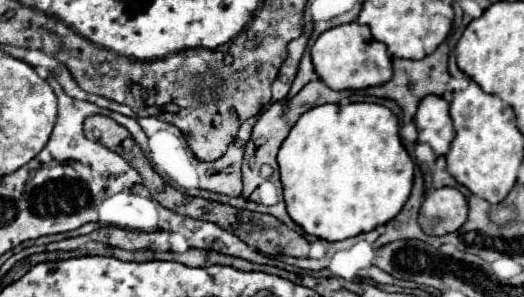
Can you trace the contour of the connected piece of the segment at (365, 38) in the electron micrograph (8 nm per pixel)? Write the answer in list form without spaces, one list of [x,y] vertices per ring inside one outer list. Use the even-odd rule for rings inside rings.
[[[359,22],[341,24],[335,28],[325,30],[311,48],[311,58],[315,72],[319,78],[333,90],[359,90],[369,86],[385,84],[393,72],[391,72],[391,56],[387,54],[387,46],[383,42],[377,42],[367,26],[361,26]]]

